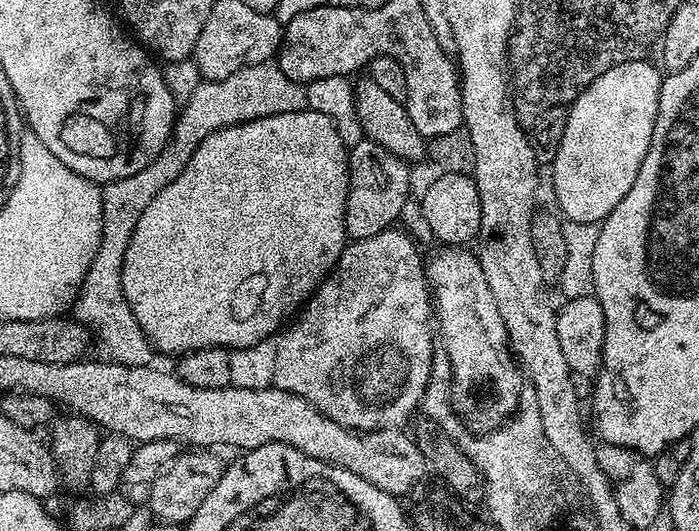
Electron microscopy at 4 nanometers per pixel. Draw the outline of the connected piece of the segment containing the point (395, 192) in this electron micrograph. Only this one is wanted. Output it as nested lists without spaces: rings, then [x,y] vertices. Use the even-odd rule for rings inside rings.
[[[363,138],[348,153],[348,197],[344,230],[349,241],[370,238],[382,230],[393,227],[402,214],[402,206],[410,198],[408,192],[408,168],[386,146]]]

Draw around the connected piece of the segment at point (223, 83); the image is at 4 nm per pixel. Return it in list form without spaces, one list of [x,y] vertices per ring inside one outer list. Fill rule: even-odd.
[[[272,62],[243,68],[230,74],[230,78],[201,79],[194,94],[190,94],[190,98],[183,101],[176,117],[176,124],[172,127],[172,136],[168,140],[168,145],[162,150],[162,154],[158,154],[158,158],[154,158],[154,162],[150,162],[150,166],[138,170],[138,174],[130,174],[130,178],[118,178],[103,185],[100,193],[102,234],[98,242],[98,250],[94,254],[94,262],[90,262],[90,270],[86,270],[86,278],[75,298],[74,316],[88,329],[94,337],[95,343],[96,340],[100,343],[101,350],[105,352],[101,353],[111,363],[142,366],[143,368],[157,363],[158,353],[148,340],[148,335],[142,330],[142,326],[138,326],[138,318],[134,318],[134,310],[130,310],[130,306],[126,302],[126,294],[122,290],[122,262],[126,258],[126,246],[130,246],[130,238],[138,226],[138,218],[142,218],[142,210],[146,210],[146,206],[150,206],[150,202],[154,202],[154,194],[158,194],[158,190],[170,186],[170,182],[174,182],[174,178],[178,178],[178,174],[182,174],[182,170],[186,170],[186,162],[190,162],[190,158],[194,158],[194,150],[198,150],[198,146],[202,146],[202,142],[210,134],[223,128],[229,128],[231,124],[245,124],[247,120],[257,120],[287,112],[302,112],[307,108],[305,85],[299,80],[288,78],[284,71]]]

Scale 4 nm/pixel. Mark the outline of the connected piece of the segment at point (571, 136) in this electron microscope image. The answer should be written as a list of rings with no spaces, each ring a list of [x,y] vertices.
[[[630,60],[614,66],[581,91],[570,104],[566,134],[562,134],[562,142],[550,165],[552,188],[556,191],[555,207],[562,213],[564,220],[600,224],[612,213],[614,206],[618,206],[618,202],[630,194],[630,186],[634,186],[634,178],[638,178],[642,158],[646,158],[646,150],[652,141],[658,114],[662,72],[654,65],[646,60]]]

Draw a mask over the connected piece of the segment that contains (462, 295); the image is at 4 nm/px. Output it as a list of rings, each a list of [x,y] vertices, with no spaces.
[[[444,246],[433,260],[426,264],[426,275],[434,297],[434,316],[438,321],[438,336],[444,339],[442,350],[448,356],[452,371],[450,399],[456,415],[468,425],[473,433],[483,434],[499,428],[515,415],[520,405],[520,393],[525,389],[526,380],[518,367],[518,361],[508,342],[506,322],[498,312],[498,302],[486,282],[486,273],[480,265],[479,255],[472,256],[464,246]]]

